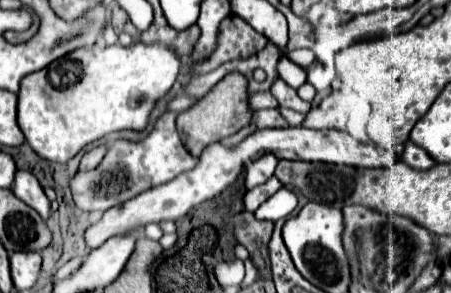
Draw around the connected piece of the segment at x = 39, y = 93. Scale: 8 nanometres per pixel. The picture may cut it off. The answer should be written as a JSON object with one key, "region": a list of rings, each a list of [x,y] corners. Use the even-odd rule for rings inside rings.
{"region":[[[137,42],[127,48],[121,44],[95,44],[91,48],[79,48],[51,62],[49,66],[23,76],[17,94],[17,124],[25,134],[25,142],[41,158],[65,164],[83,146],[101,140],[109,132],[125,128],[143,130],[149,124],[149,112],[153,104],[169,92],[179,76],[179,68],[181,64],[177,54],[163,44],[145,46],[143,42]]]}

